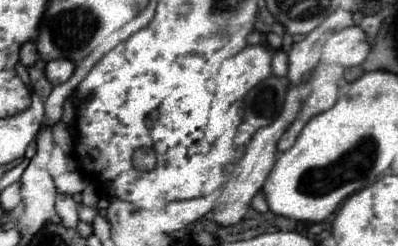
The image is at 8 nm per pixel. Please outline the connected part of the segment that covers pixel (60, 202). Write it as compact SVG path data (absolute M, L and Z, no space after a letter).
M57 195L57 201L55 201L55 211L61 219L61 223L65 227L77 227L79 219L77 219L77 203L71 195Z

